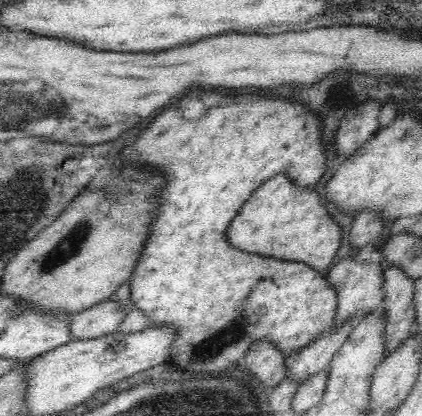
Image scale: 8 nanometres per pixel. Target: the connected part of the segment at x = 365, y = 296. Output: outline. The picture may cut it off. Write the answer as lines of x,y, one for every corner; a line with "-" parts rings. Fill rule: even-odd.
353,256
341,259
337,264
330,266
325,272
329,284
337,288
337,313
335,313
334,325
338,326
349,318
361,319
365,314
373,310
381,309
385,276
384,266
379,262
357,262

